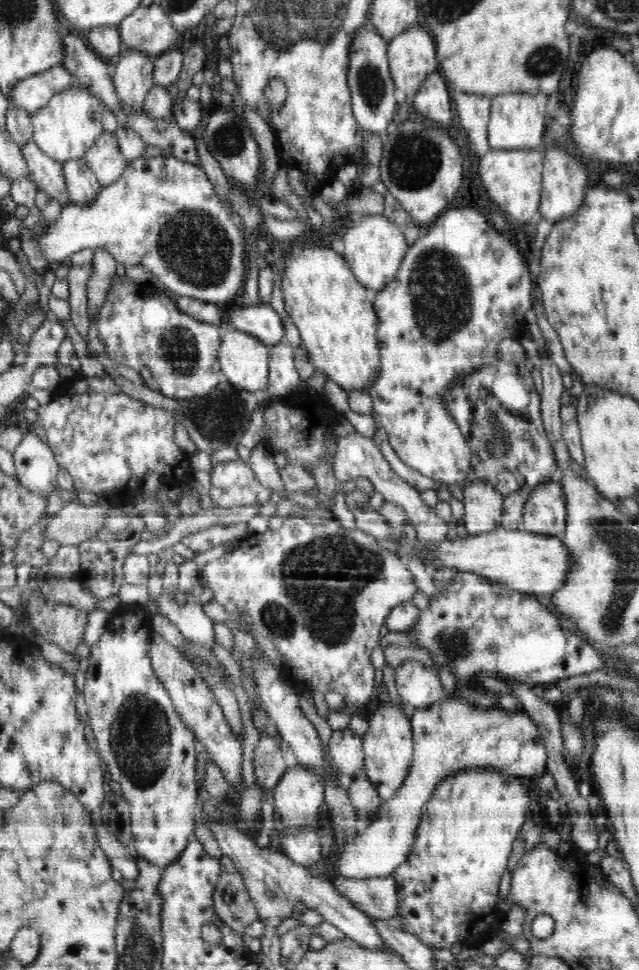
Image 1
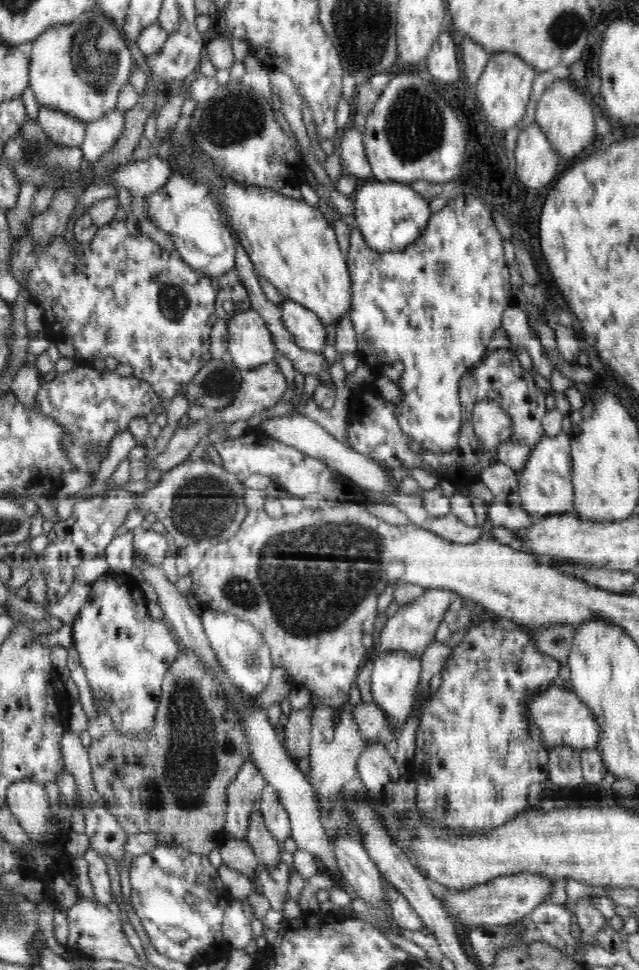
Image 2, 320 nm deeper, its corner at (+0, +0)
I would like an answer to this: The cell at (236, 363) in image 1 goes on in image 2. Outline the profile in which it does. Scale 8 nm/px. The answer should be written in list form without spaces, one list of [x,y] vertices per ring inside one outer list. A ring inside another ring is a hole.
[[[250,308],[233,316],[226,323],[229,336],[227,351],[230,353],[234,365],[239,369],[255,369],[274,358],[277,350],[274,347],[270,329],[268,329],[258,311]]]

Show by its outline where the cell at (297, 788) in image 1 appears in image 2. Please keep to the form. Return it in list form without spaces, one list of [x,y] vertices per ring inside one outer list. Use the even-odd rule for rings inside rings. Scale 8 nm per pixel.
[[[266,784],[262,788],[258,809],[266,828],[276,840],[283,842],[291,836],[289,814],[279,800],[279,792],[272,785]]]

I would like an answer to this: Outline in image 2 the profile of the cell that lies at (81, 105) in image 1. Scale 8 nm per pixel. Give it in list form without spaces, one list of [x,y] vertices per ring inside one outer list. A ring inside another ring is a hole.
[[[96,5],[92,10],[77,16],[73,23],[54,25],[31,42],[30,85],[39,108],[48,106],[58,109],[86,124],[100,119],[116,106],[120,89],[129,84],[134,57],[121,28]]]

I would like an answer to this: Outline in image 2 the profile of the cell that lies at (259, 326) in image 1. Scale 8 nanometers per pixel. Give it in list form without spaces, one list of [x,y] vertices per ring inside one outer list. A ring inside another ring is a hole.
[[[285,300],[281,305],[282,319],[292,333],[296,345],[317,353],[326,346],[326,327],[316,313],[296,301]]]

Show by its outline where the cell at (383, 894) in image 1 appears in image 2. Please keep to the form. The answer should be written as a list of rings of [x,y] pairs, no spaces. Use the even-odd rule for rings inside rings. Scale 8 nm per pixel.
[[[524,871],[518,874],[497,876],[494,880],[474,886],[470,890],[452,890],[446,886],[436,888],[436,897],[447,909],[456,924],[468,928],[486,928],[486,926],[510,926],[528,916],[536,906],[550,899],[554,884],[540,873]]]

